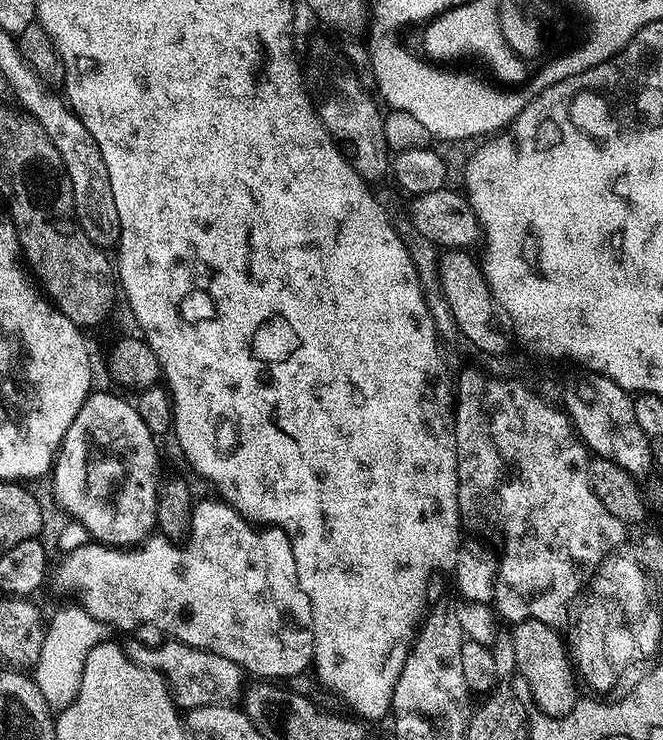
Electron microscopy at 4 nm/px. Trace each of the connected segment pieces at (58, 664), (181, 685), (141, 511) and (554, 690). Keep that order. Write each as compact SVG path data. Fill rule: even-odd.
M76 602L58 609L53 614L52 621L47 621L34 679L38 690L42 690L42 698L46 698L53 710L70 706L70 702L78 698L78 686L82 686L82 670L86 667L86 654L90 654L94 646L105 643L109 639L108 632L110 633L109 625L91 616Z
M166 640L163 644L157 644L153 652L156 653L153 654L151 663L155 671L168 681L168 686L172 689L172 698L181 709L191 710L215 704L231 705L236 699L241 699L240 691L244 688L246 673L243 668L230 662L230 658L191 648L177 640Z
M93 391L66 430L56 453L54 493L73 521L81 523L93 541L135 546L156 528L157 437L142 422L135 403L112 392Z
M524 620L521 624L511 629L510 641L514 648L516 659L516 672L532 691L533 705L537 705L541 713L547 716L565 716L576 704L578 693L576 693L577 673L574 671L573 661L570 659L570 648L559 636L557 629L546 622L537 620Z

